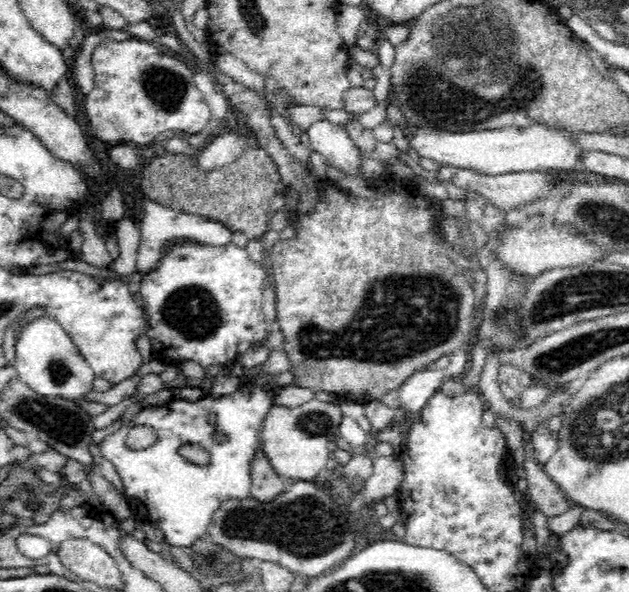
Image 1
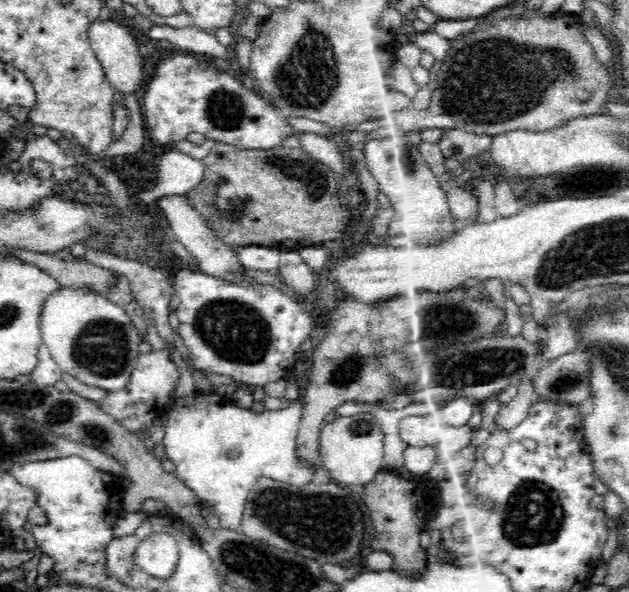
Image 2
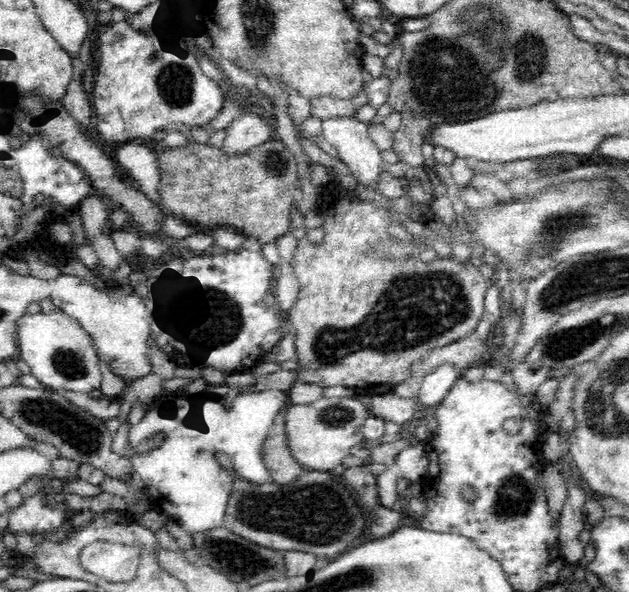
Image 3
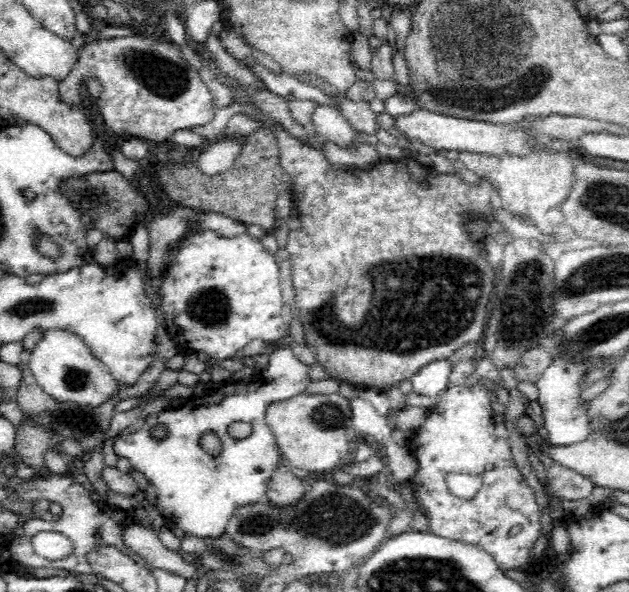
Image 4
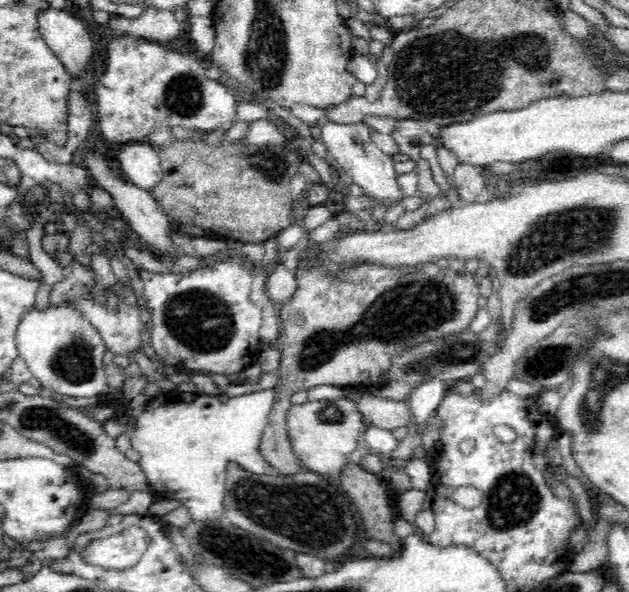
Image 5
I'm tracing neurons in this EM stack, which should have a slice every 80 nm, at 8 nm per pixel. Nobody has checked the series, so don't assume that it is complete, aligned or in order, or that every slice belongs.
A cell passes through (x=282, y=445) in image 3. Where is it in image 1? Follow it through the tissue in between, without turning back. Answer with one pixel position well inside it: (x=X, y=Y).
(x=266, y=486)

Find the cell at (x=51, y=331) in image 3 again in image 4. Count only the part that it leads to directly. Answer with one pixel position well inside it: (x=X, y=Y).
(x=63, y=366)

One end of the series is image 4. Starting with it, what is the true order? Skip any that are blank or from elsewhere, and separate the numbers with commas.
4, 1, 3, 5, 2

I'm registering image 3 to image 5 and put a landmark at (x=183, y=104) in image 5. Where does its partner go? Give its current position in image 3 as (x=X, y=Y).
(x=178, y=99)

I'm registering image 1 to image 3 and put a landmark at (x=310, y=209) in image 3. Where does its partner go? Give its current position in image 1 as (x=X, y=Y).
(x=295, y=212)

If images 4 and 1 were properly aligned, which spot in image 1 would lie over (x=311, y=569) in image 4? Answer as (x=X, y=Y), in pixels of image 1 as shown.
(x=289, y=576)

